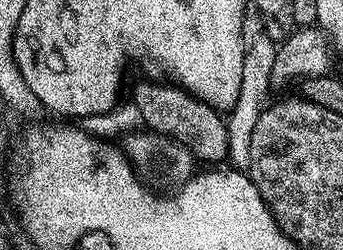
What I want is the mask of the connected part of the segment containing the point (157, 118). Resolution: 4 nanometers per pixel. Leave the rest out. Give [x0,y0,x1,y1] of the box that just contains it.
[133,80,230,166]

